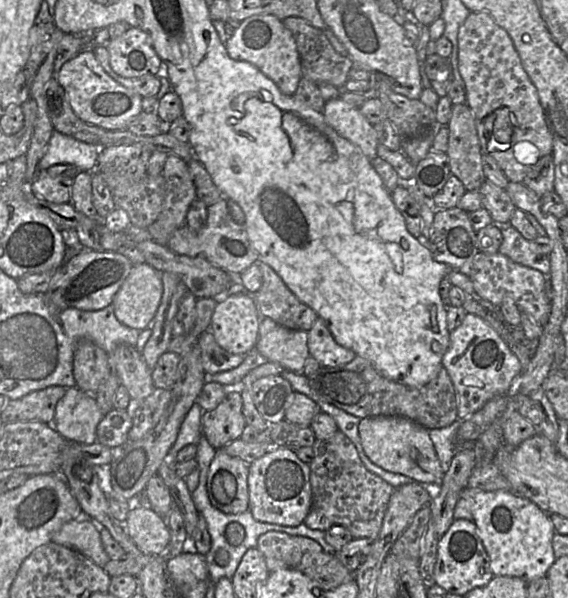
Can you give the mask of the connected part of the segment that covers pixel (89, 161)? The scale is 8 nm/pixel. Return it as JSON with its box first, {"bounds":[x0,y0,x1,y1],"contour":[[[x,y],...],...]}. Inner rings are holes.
{"bounds":[39,130,97,172],"contour":[[[54,130],[39,166],[41,171],[57,164],[69,164],[80,171],[92,172],[96,169],[97,158],[95,145],[78,141]]]}

